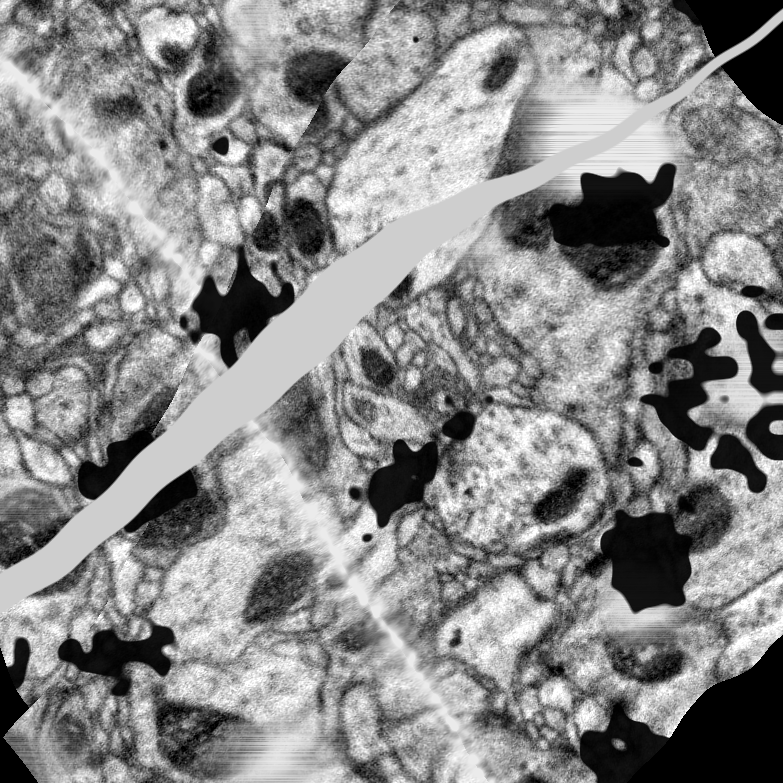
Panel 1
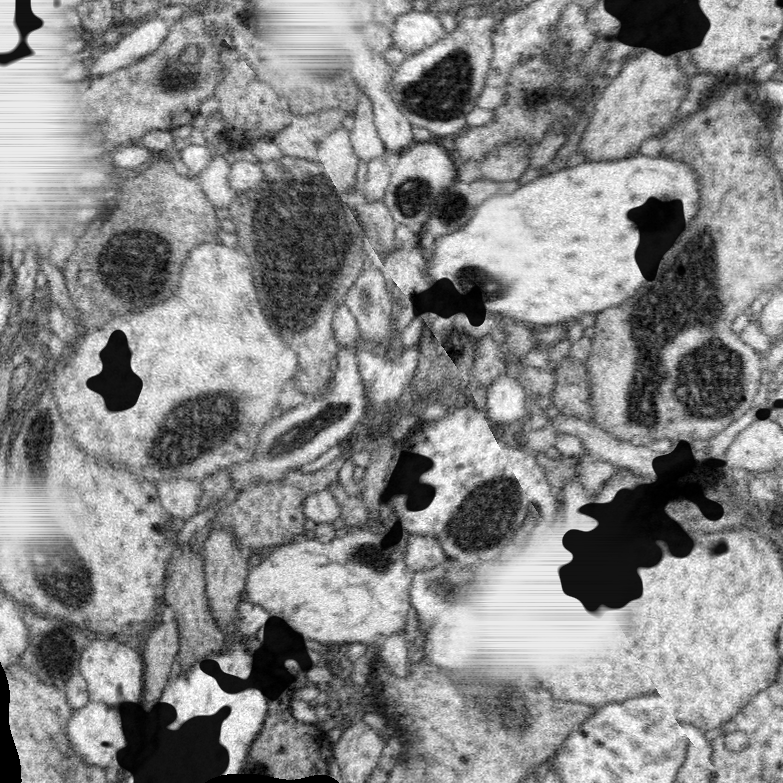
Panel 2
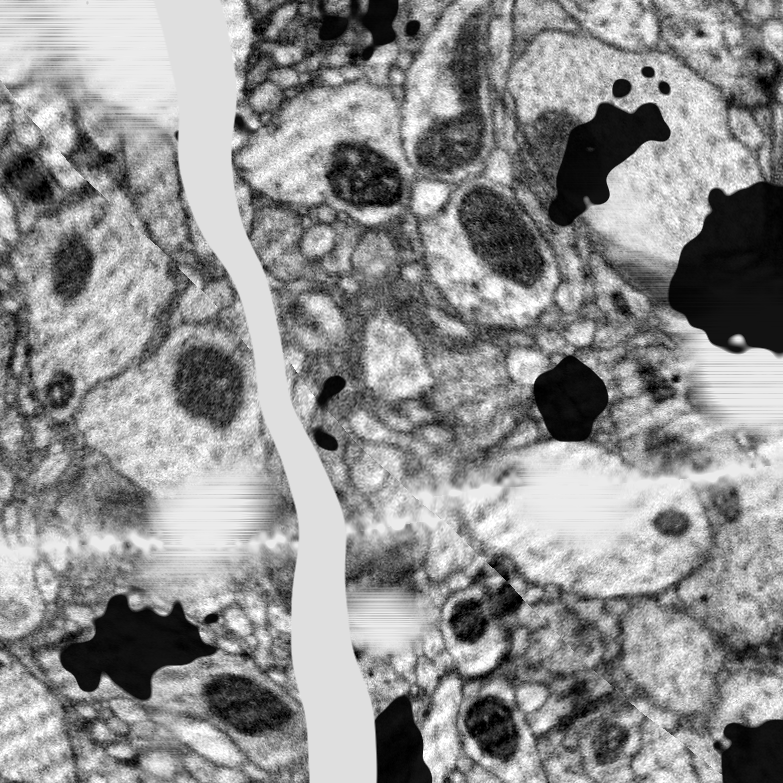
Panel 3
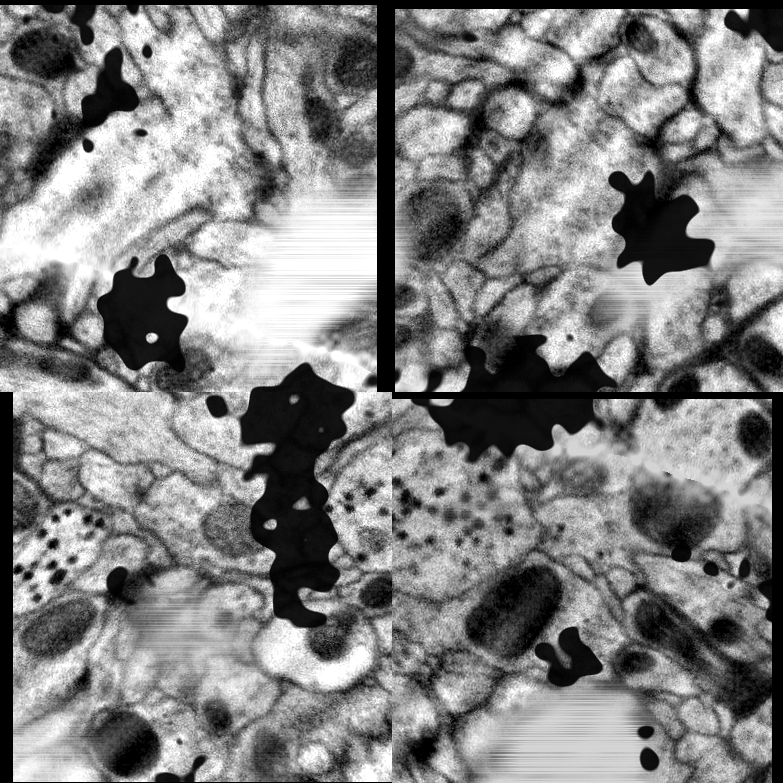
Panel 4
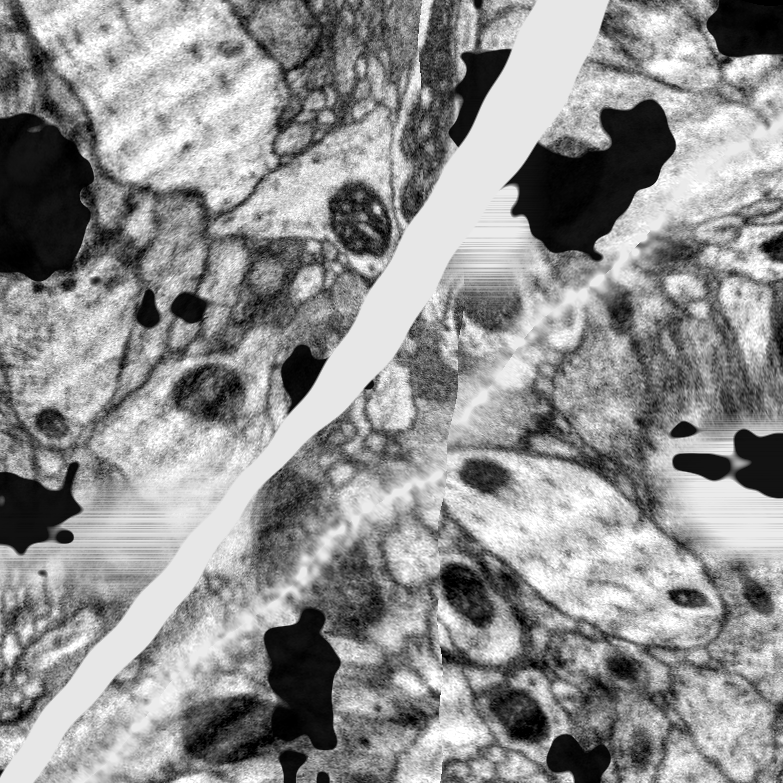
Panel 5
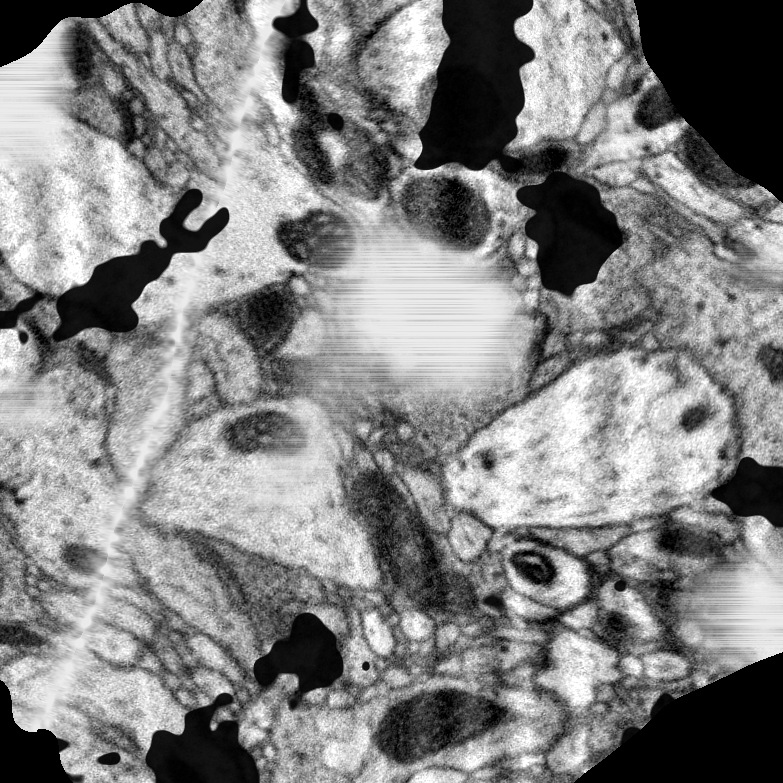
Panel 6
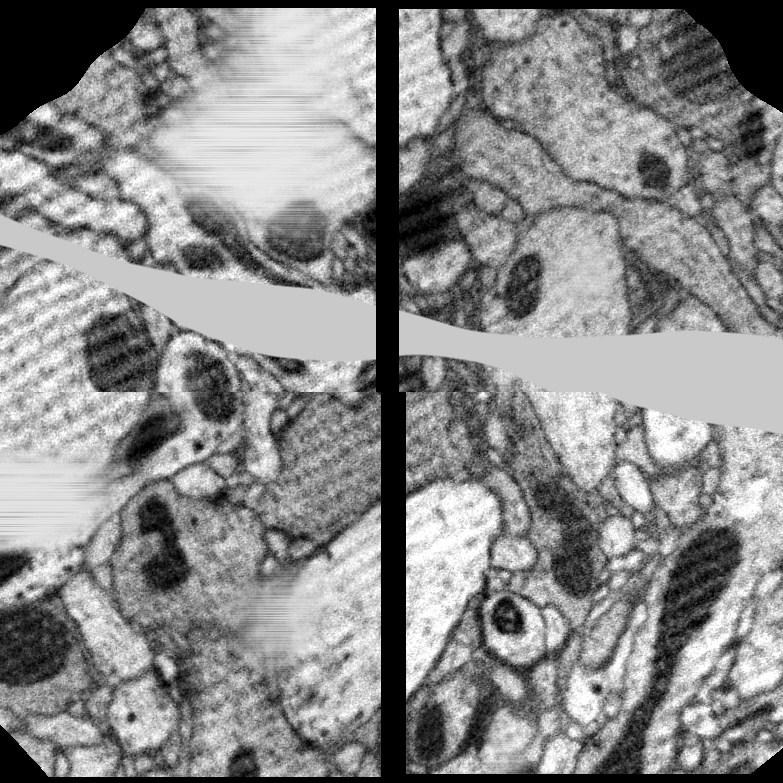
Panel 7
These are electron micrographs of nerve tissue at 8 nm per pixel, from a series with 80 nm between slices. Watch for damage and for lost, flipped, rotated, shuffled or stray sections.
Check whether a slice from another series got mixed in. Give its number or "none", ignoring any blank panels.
4

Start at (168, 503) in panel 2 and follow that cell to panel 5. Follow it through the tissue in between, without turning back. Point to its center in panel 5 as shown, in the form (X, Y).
(186, 328)

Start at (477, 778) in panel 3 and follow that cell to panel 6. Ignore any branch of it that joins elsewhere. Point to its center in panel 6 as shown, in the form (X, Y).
(663, 665)

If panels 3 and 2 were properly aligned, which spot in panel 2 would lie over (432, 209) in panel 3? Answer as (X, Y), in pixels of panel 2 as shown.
(427, 531)

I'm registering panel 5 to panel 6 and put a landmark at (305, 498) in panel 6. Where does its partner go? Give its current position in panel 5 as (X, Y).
(215, 478)

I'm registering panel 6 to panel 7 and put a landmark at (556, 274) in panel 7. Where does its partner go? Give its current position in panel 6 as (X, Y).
(252, 466)

